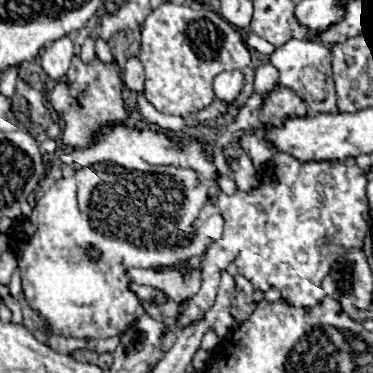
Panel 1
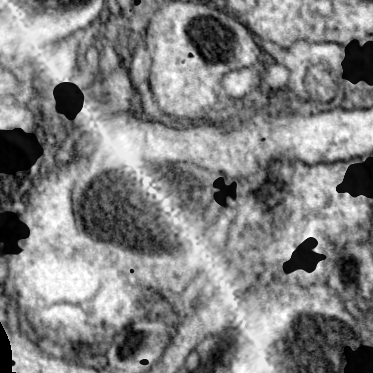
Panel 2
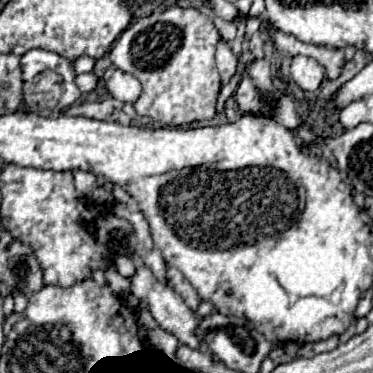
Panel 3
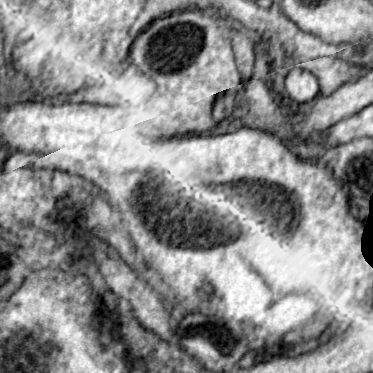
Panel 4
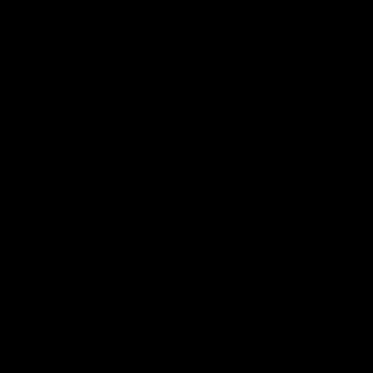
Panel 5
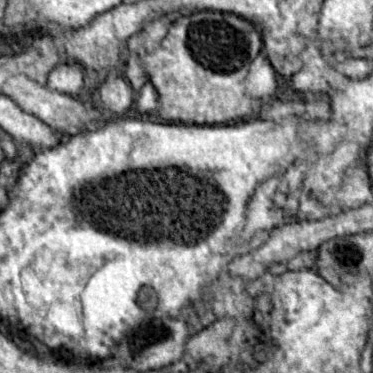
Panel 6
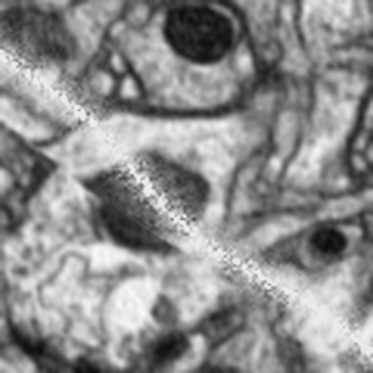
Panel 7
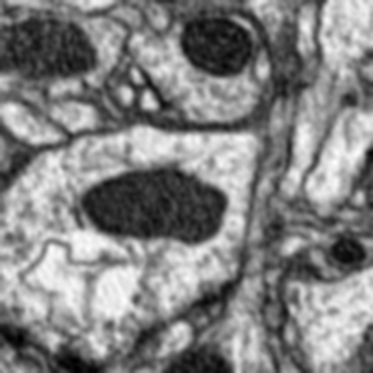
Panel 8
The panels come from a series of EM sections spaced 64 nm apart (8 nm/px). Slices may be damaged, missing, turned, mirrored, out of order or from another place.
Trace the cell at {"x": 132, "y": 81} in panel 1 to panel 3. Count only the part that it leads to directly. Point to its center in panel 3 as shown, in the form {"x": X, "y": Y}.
{"x": 225, "y": 61}

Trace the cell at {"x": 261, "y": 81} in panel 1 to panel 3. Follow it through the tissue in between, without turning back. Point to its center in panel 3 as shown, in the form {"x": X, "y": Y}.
{"x": 85, "y": 83}

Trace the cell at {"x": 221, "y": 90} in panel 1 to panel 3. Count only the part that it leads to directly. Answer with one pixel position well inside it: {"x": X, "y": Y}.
{"x": 123, "y": 88}

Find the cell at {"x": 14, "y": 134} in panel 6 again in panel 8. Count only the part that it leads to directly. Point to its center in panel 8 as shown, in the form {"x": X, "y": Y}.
{"x": 31, "y": 127}

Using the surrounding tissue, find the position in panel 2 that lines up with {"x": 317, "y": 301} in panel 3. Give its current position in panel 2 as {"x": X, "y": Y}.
{"x": 59, "y": 307}

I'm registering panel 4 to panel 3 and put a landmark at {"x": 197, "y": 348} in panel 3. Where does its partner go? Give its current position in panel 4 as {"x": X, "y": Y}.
{"x": 178, "y": 347}

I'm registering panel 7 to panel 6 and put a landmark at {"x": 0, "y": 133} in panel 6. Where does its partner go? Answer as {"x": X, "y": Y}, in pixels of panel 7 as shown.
{"x": 19, "y": 145}

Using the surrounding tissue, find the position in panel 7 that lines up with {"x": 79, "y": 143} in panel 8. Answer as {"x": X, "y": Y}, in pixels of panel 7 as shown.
{"x": 74, "y": 137}

